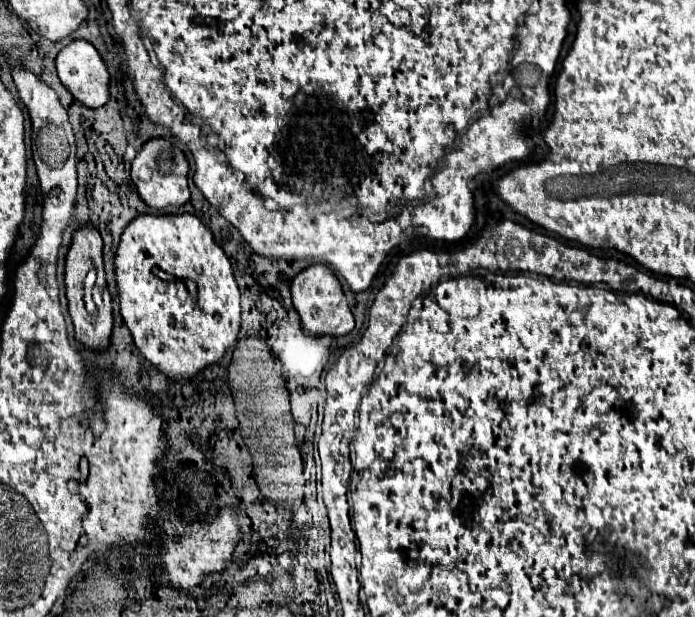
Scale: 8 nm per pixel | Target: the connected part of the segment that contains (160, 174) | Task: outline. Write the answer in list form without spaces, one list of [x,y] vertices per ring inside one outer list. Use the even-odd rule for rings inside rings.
[[[166,139],[148,141],[142,151],[132,161],[132,181],[144,199],[144,203],[152,209],[164,209],[168,205],[184,205],[190,199],[188,189],[188,161],[180,149],[176,149]]]

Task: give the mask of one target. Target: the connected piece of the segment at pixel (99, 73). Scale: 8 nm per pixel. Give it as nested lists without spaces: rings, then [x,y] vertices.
[[[74,39],[70,41],[58,55],[56,55],[56,71],[60,83],[72,93],[76,101],[80,101],[86,107],[100,107],[108,101],[108,69],[98,55],[98,51],[84,39]]]

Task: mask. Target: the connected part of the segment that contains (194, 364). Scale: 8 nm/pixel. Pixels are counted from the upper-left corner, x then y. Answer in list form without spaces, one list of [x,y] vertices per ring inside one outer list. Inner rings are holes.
[[[190,213],[182,215],[140,215],[122,233],[116,255],[116,277],[120,289],[120,313],[128,325],[142,357],[168,379],[200,375],[212,363],[218,363],[236,343],[240,333],[240,291],[232,275],[232,265],[216,245],[210,229]],[[186,279],[198,287],[198,305],[194,305]]]

